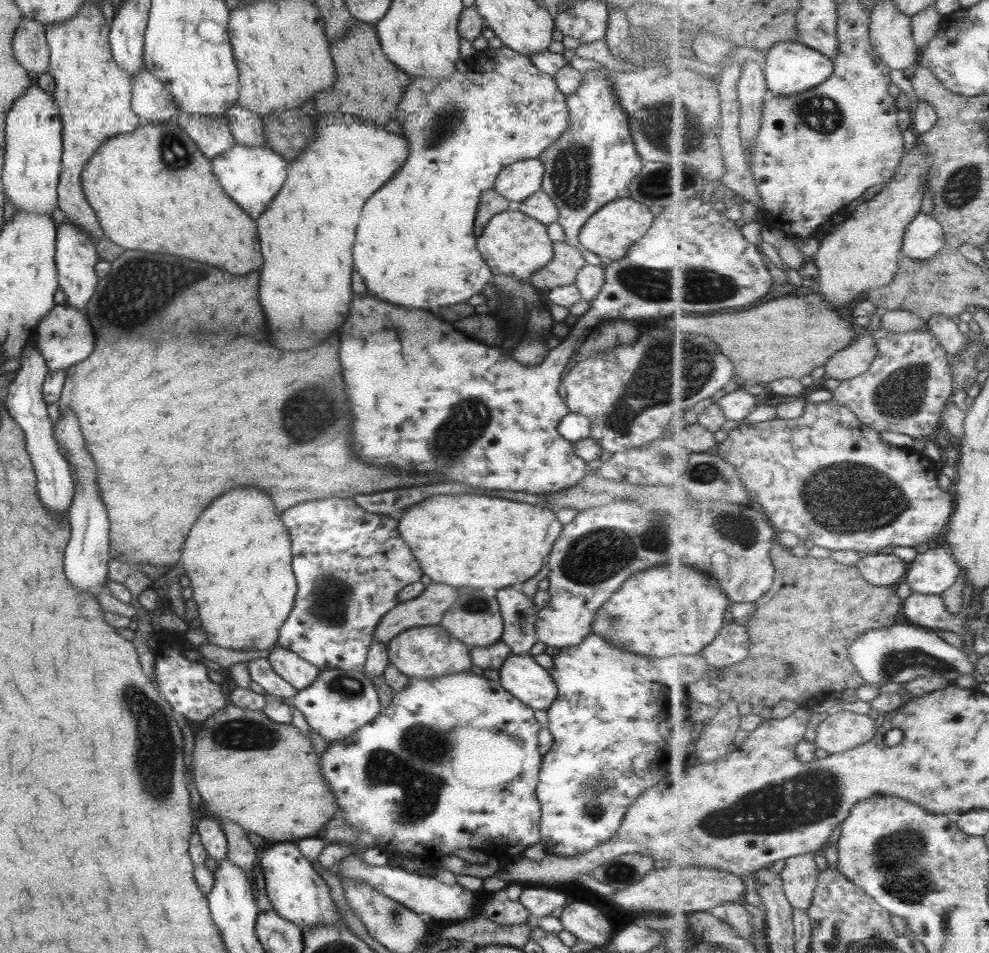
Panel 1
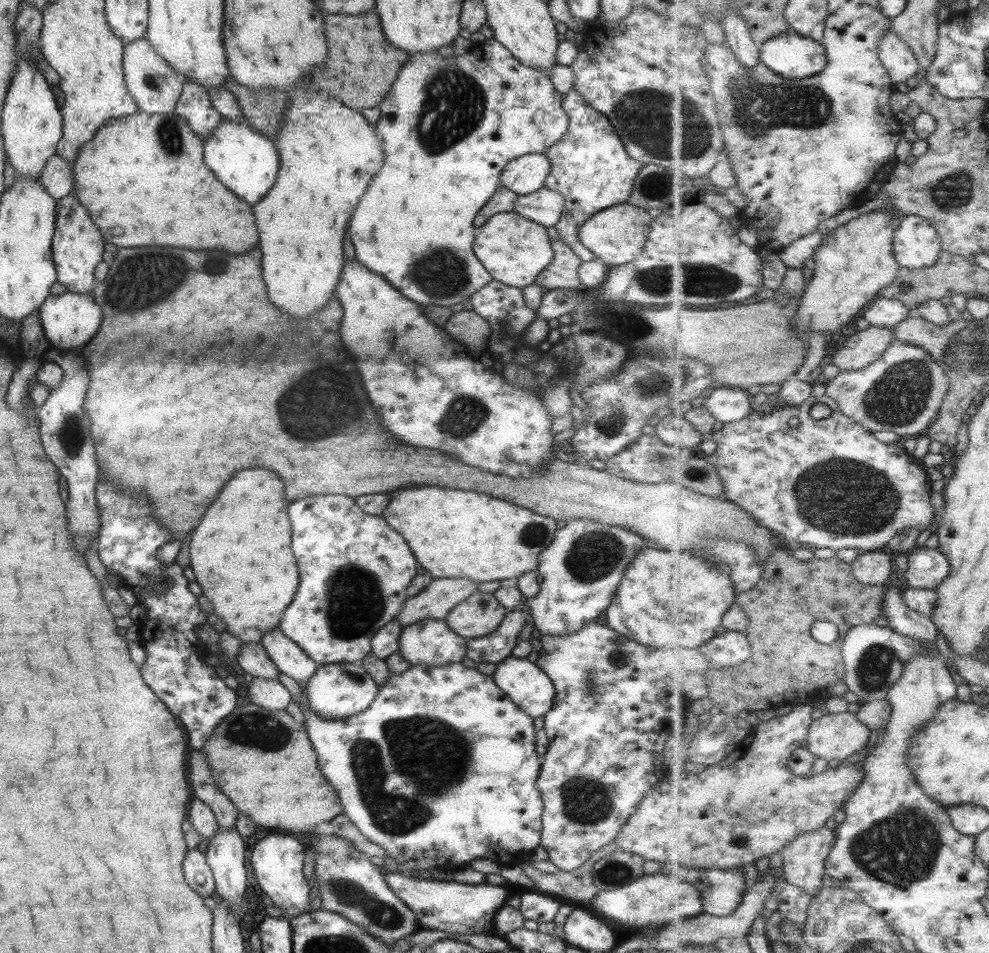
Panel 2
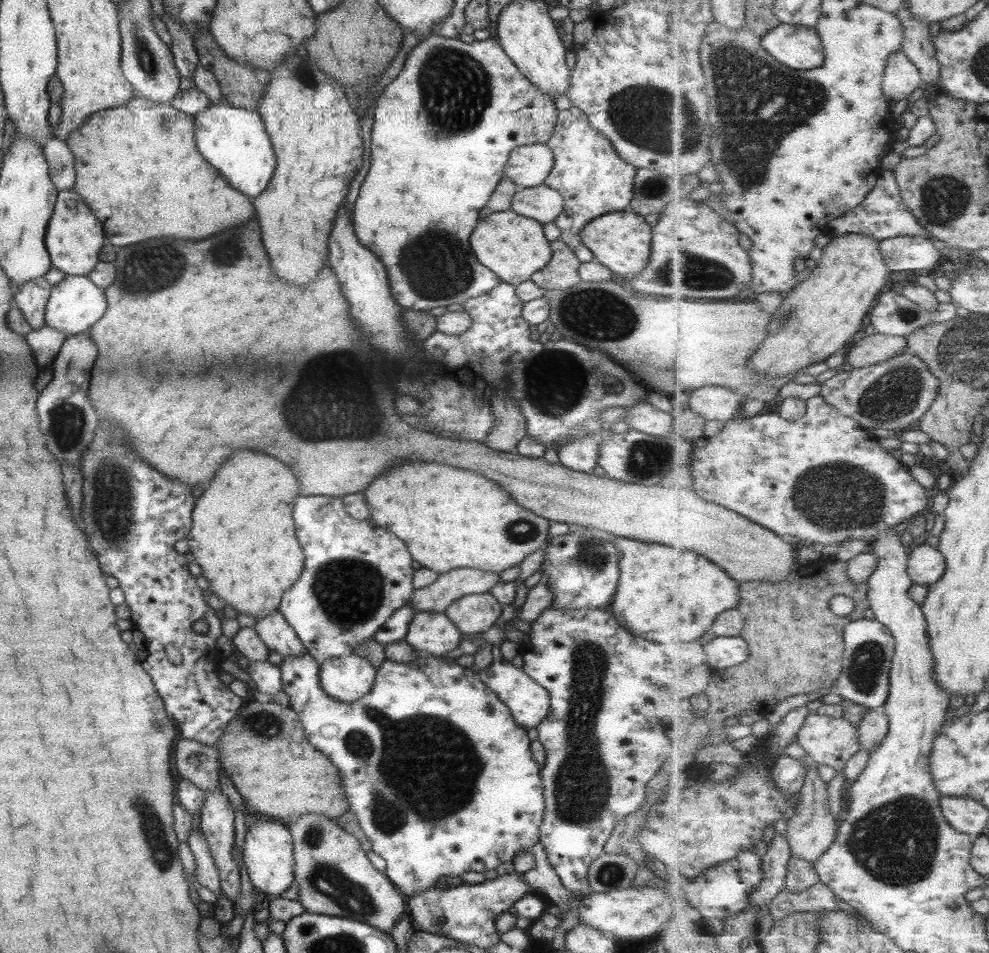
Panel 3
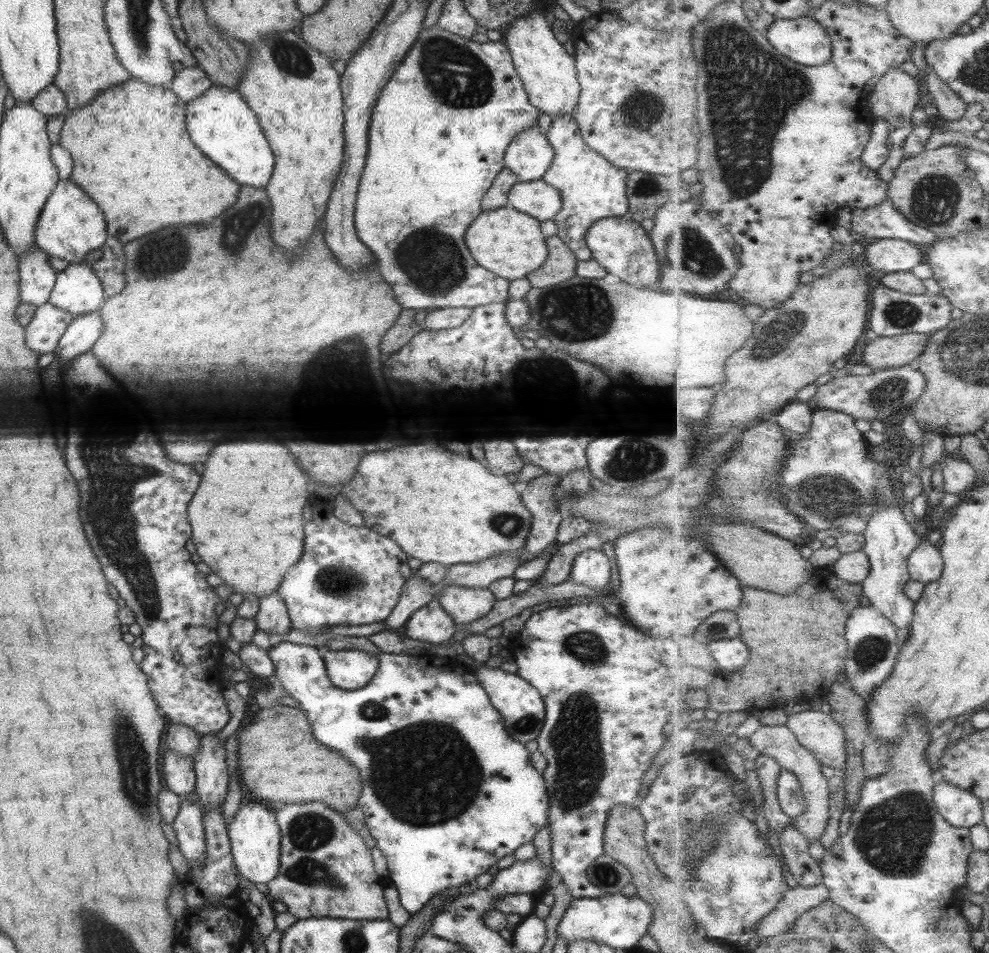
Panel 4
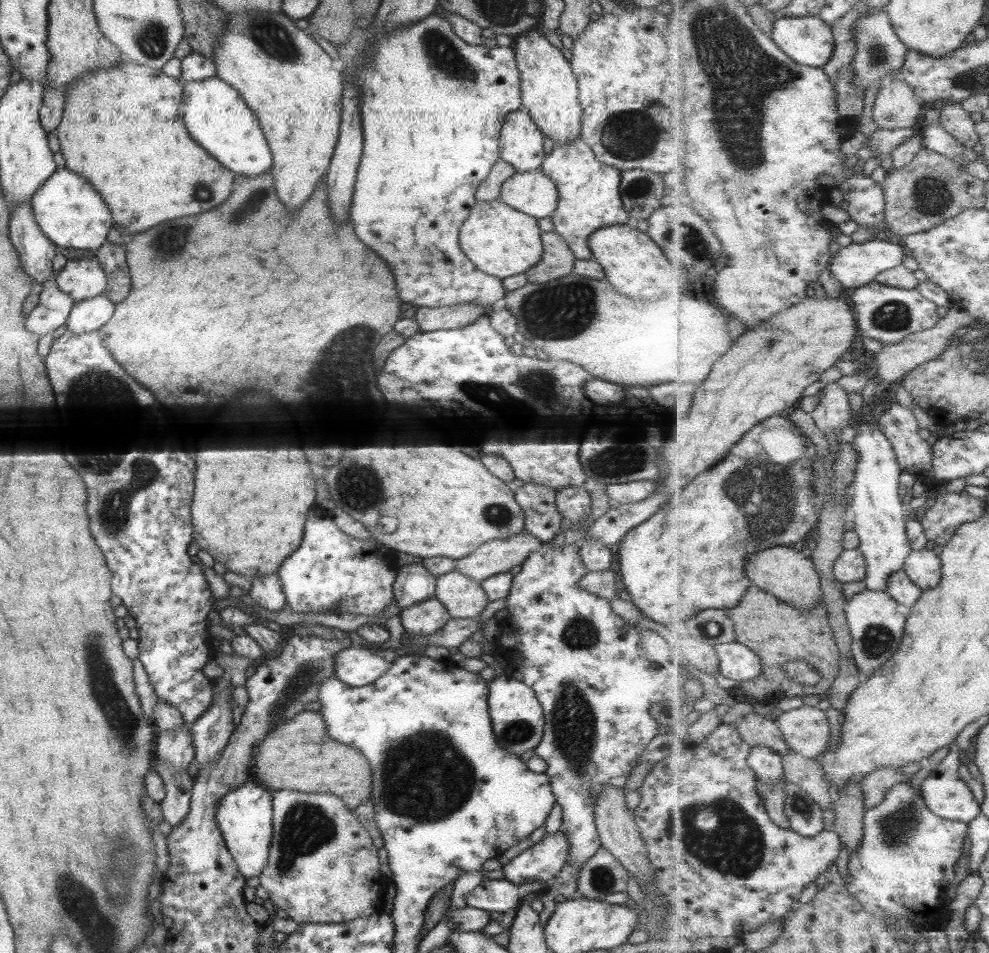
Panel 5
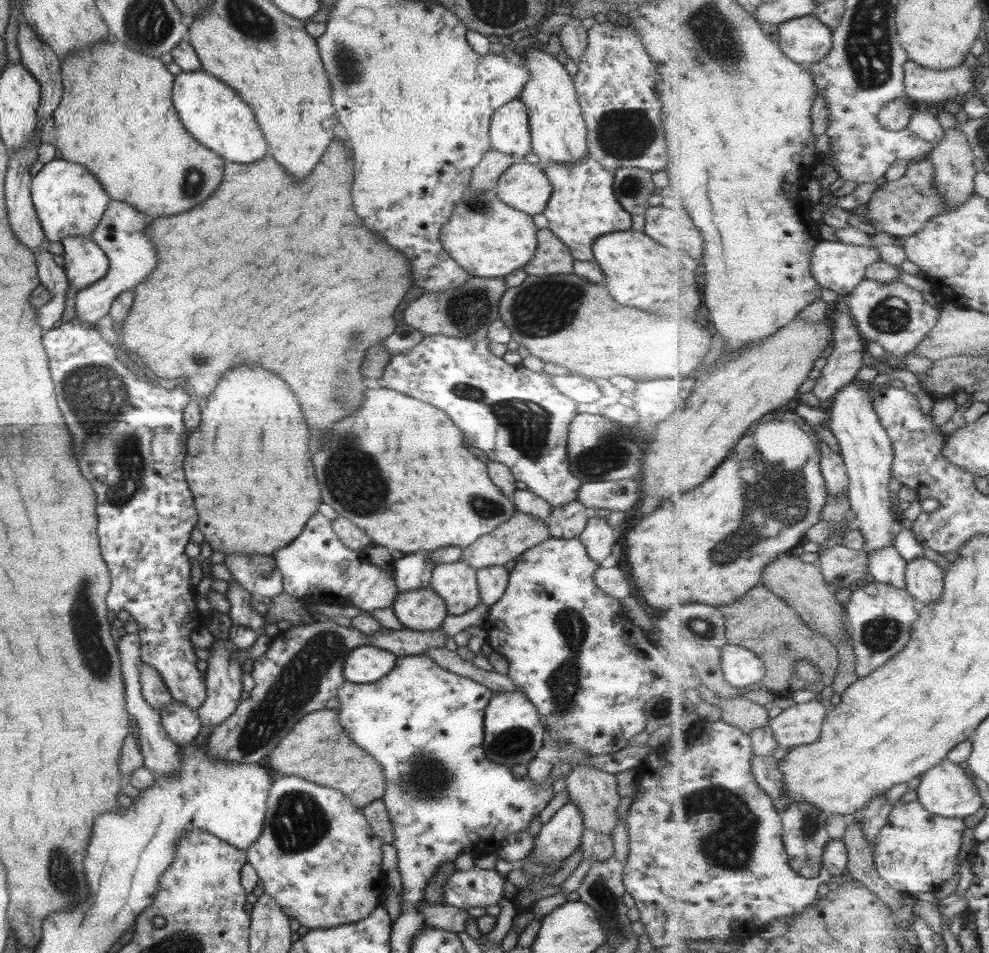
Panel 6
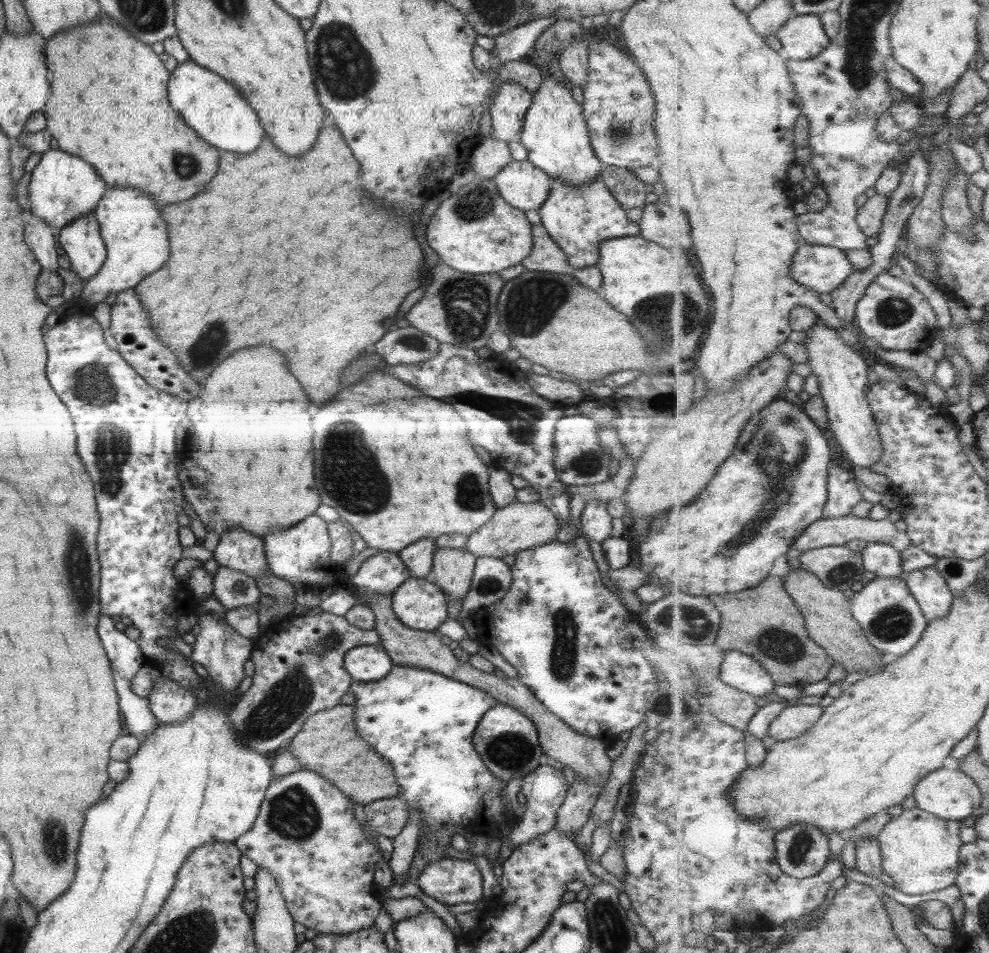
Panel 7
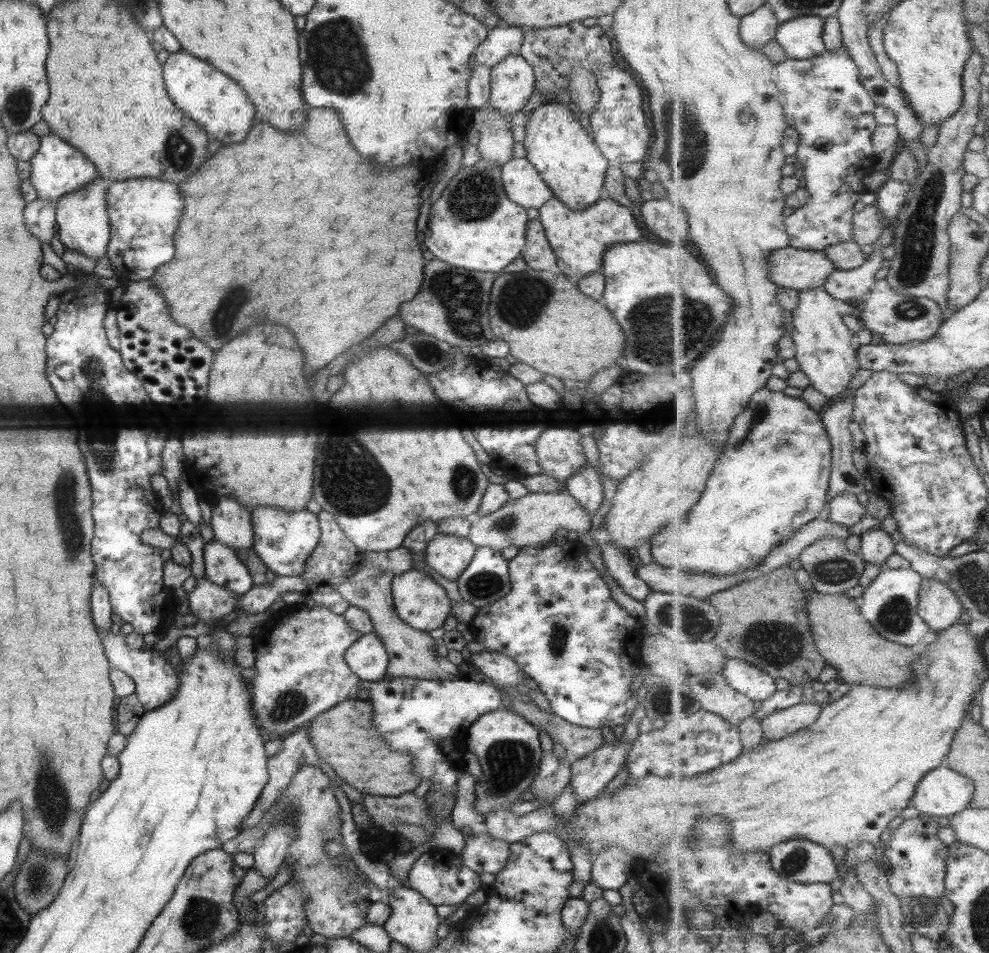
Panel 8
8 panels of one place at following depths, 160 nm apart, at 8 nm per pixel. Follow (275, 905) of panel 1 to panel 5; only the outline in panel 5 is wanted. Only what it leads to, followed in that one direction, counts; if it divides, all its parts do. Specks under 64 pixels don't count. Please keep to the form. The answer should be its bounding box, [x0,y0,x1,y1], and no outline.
[214,780,272,879]

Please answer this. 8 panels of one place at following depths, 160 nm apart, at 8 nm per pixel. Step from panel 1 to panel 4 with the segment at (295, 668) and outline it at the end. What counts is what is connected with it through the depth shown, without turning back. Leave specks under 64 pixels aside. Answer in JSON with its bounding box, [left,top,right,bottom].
[252,590,291,636]

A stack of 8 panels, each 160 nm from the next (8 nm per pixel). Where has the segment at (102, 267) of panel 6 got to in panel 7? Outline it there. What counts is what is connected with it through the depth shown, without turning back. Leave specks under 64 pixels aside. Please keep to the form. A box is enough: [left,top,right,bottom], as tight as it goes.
[55,213,106,280]

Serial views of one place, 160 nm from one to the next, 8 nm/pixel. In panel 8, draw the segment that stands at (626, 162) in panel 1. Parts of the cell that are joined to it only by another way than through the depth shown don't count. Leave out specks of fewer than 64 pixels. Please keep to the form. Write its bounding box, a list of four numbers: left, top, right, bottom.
[537,196,646,281]

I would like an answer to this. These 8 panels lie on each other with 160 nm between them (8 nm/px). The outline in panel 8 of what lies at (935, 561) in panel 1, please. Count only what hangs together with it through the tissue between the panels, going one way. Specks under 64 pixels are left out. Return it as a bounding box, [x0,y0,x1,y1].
[918,578,963,633]

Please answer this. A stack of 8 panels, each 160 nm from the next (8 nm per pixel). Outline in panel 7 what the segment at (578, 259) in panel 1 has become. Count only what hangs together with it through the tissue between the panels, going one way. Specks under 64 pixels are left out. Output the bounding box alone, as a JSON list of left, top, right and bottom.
[520,223,569,273]

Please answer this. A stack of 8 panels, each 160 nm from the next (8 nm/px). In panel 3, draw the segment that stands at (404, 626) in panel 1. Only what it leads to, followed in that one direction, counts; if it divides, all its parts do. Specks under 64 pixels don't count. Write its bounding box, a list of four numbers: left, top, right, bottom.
[408,568,499,613]

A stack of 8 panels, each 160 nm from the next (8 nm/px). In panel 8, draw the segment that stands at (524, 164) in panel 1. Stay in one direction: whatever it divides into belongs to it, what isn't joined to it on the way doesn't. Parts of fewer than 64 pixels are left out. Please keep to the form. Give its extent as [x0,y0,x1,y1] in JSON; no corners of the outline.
[490,54,534,117]

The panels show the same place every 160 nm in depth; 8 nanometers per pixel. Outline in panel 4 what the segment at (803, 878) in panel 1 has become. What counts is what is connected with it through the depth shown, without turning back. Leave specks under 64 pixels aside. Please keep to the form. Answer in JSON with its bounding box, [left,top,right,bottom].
[748,726,829,840]

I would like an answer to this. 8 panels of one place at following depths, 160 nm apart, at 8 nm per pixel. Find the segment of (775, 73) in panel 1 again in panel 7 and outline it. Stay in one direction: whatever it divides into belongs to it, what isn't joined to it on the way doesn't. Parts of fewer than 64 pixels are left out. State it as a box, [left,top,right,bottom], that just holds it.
[775,14,832,61]

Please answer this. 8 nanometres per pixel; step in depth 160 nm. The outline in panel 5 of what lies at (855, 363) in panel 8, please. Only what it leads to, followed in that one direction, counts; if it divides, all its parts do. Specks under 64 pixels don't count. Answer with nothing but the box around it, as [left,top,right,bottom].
[848,414,912,594]

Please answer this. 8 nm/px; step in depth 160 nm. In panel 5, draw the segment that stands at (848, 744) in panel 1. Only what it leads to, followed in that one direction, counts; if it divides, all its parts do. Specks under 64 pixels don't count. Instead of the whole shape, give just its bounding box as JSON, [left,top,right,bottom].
[778,705,831,758]

